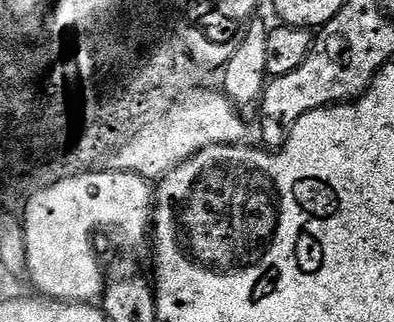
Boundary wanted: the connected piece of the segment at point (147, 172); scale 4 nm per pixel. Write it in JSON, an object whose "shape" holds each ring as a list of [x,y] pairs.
{"shape":[[[206,86],[182,95],[162,119],[141,128],[133,140],[114,153],[112,167],[159,180],[203,148],[243,145],[260,149],[265,143],[260,121],[246,122],[246,117],[222,91],[211,89]]]}

